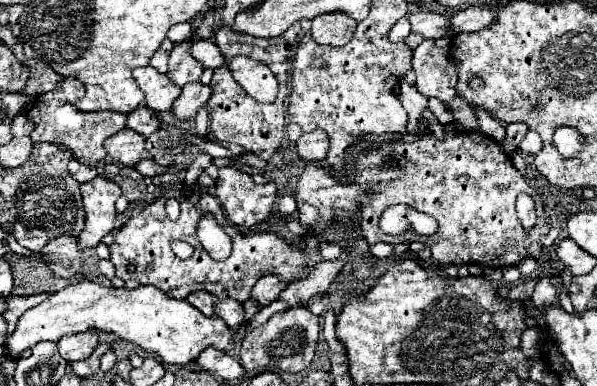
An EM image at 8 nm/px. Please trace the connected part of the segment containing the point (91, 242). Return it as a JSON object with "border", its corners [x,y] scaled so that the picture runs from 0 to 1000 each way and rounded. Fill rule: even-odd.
{"border":[[[161,459],[147,474],[137,474],[134,500],[141,521],[144,588],[127,614],[127,630],[137,645],[147,645],[147,640],[161,640],[174,619],[174,609],[191,598],[191,573],[194,573],[191,526],[204,495],[191,469]]]}

